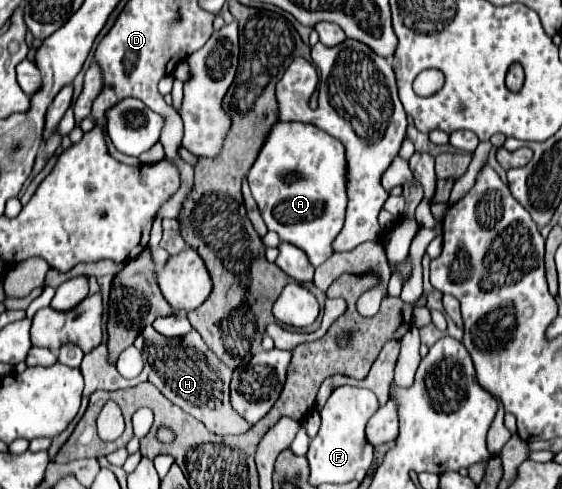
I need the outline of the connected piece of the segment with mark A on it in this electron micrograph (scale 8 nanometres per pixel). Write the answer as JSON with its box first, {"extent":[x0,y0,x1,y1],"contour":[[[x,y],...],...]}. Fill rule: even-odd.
{"extent":[247,122,347,266],"contour":[[[289,122],[289,124],[271,126],[271,130],[257,154],[257,160],[253,162],[253,166],[247,174],[253,198],[259,206],[259,212],[261,212],[267,228],[277,232],[281,242],[289,242],[289,244],[301,248],[307,254],[309,264],[313,264],[313,266],[319,266],[321,262],[325,262],[325,258],[329,258],[329,254],[333,252],[331,242],[339,234],[339,230],[344,224],[347,206],[346,172],[345,148],[341,146],[341,142],[337,142],[333,136],[325,134],[323,130],[319,130],[313,124]]]}

